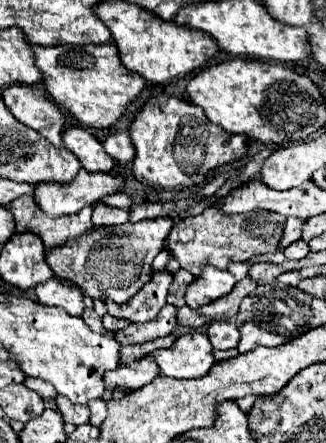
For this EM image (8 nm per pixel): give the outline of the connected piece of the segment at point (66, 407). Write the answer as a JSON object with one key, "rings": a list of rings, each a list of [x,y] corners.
{"rings":[[[57,396],[57,406],[59,406],[59,412],[63,414],[63,420],[67,424],[85,424],[89,422],[89,408],[87,406],[81,406],[81,404],[73,404],[71,400],[65,400],[65,396]]]}

